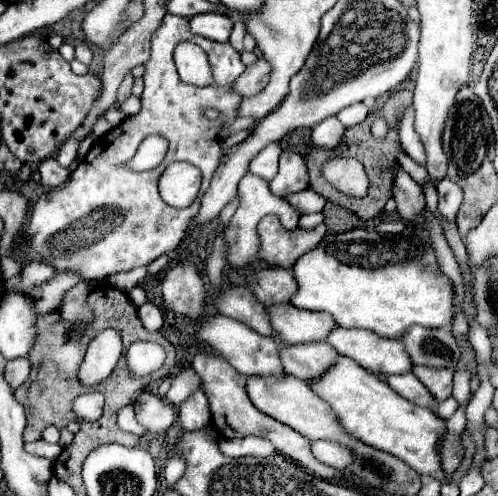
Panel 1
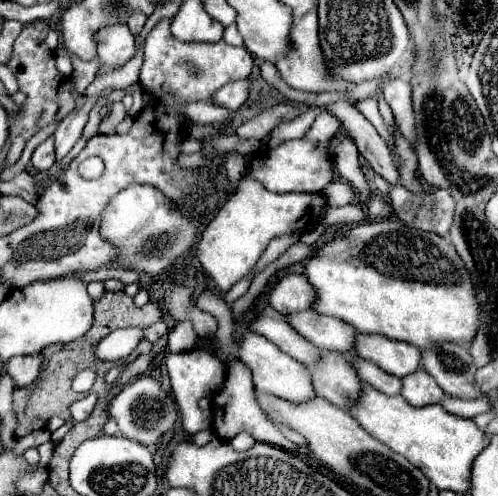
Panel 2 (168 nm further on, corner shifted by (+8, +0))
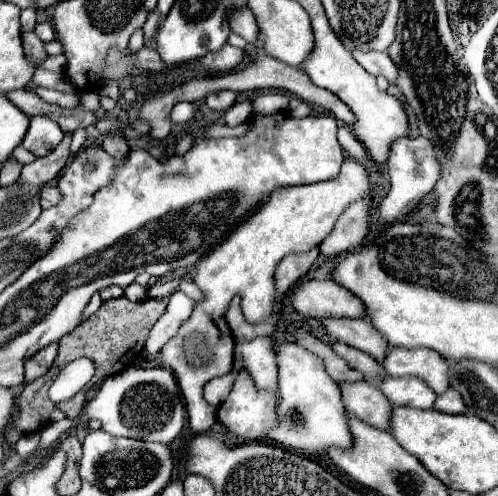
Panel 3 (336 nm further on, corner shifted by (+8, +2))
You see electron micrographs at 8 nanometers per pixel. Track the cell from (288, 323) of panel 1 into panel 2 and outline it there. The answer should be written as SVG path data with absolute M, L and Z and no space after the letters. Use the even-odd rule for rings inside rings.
M316 310L290 314L288 322L300 332L306 340L324 350L334 352L352 352L356 346L356 328L346 324L344 320L318 314Z

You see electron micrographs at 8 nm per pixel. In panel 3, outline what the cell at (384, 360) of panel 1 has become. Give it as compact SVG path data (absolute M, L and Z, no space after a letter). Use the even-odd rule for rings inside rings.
M390 346L382 366L390 376L418 376L438 394L448 388L448 366L444 358L430 348Z

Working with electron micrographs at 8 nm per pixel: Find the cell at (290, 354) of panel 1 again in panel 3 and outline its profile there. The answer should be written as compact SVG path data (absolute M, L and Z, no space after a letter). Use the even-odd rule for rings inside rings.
M364 380L358 382L340 382L340 392L344 406L350 414L360 418L362 422L368 422L370 426L376 426L380 430L388 430L388 418L390 418L390 402L380 390Z

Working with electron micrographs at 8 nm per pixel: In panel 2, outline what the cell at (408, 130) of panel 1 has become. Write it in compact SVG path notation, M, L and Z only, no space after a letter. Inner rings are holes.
M382 78L382 94L390 104L402 134L414 144L414 118L412 118L412 88L404 78Z

